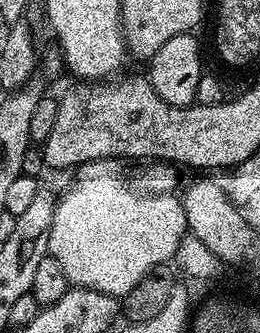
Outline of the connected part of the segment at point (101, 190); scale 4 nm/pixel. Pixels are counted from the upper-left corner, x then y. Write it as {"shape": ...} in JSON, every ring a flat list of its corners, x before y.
{"shape":[[119,160,79,166,72,186,65,191,64,198,57,200,48,240,49,254,62,267,69,286,108,293,117,299,131,291,153,264,144,246,148,228,168,229,172,225,173,198,151,197,132,190,124,182,123,167]]}

